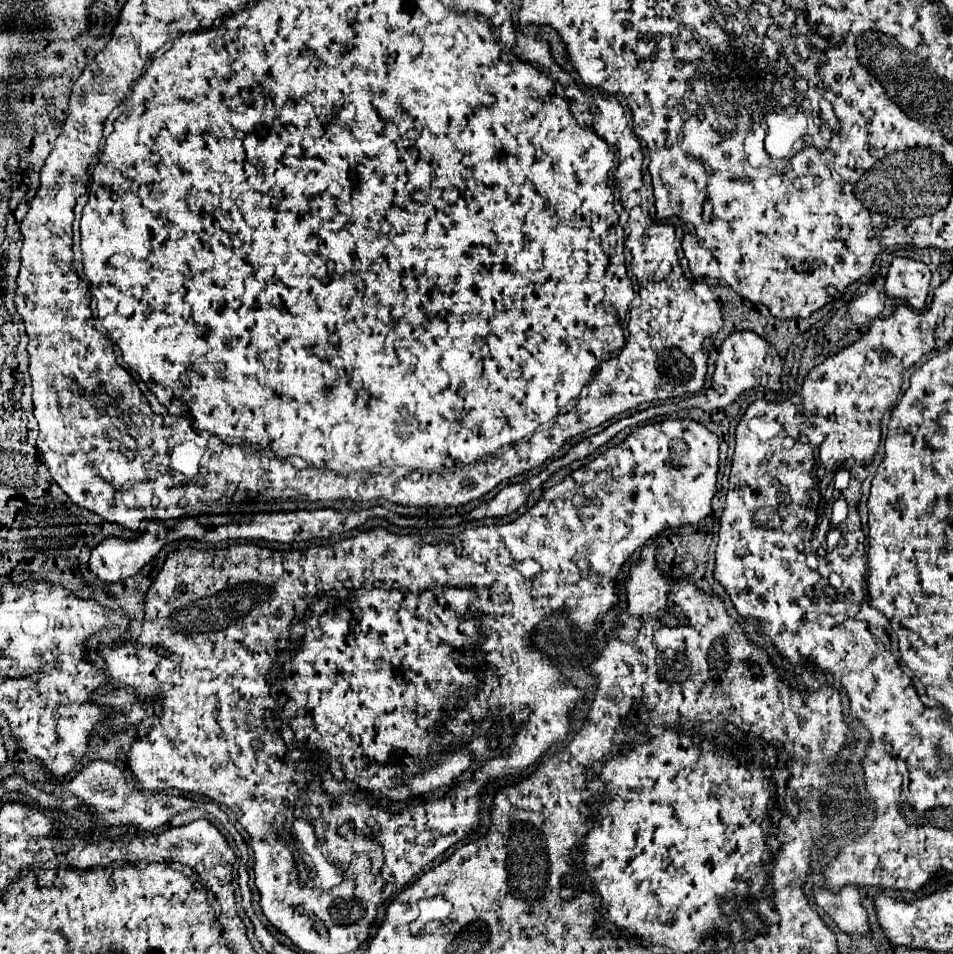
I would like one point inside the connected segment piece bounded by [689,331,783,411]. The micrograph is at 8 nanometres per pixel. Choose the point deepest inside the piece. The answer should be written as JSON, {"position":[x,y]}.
{"position":[745,360]}

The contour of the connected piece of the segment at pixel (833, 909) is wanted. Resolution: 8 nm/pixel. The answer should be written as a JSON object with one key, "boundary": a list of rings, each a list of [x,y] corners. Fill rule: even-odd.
{"boundary":[[[845,887],[841,895],[831,889],[813,889],[815,903],[849,935],[869,935],[871,925],[867,909],[861,905],[861,895],[855,887]]]}

